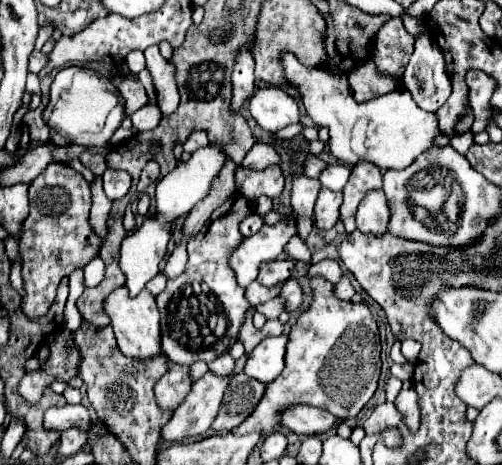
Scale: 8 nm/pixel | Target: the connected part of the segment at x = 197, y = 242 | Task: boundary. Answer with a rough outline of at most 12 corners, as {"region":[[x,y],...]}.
{"region":[[233,193],[187,243],[187,269],[157,297],[161,349],[211,363],[251,303],[221,255],[253,203]]}

